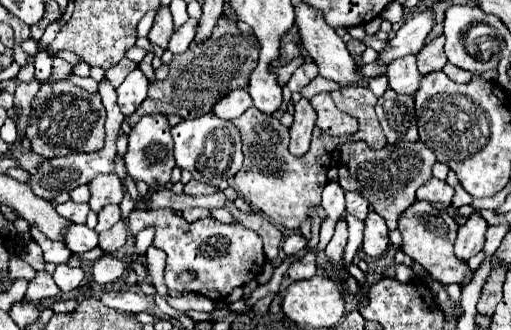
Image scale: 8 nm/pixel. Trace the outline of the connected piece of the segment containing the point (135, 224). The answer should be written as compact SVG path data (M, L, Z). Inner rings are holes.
M133 210L127 218L129 236L137 236L143 228L151 226L155 230L153 246L167 254L165 284L173 292L195 292L211 298L213 302L225 300L229 292L237 286L245 286L255 280L267 262L263 252L263 240L257 232L241 224L221 224L215 218L203 218L197 222L187 222L181 214L173 210ZM183 272L191 272L193 280L179 282Z

